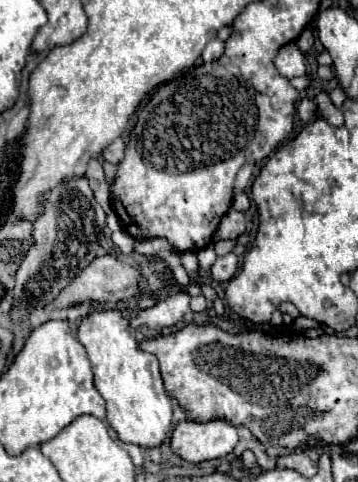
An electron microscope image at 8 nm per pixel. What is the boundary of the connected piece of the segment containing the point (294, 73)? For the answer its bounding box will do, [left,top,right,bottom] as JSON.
[275,43,305,79]

